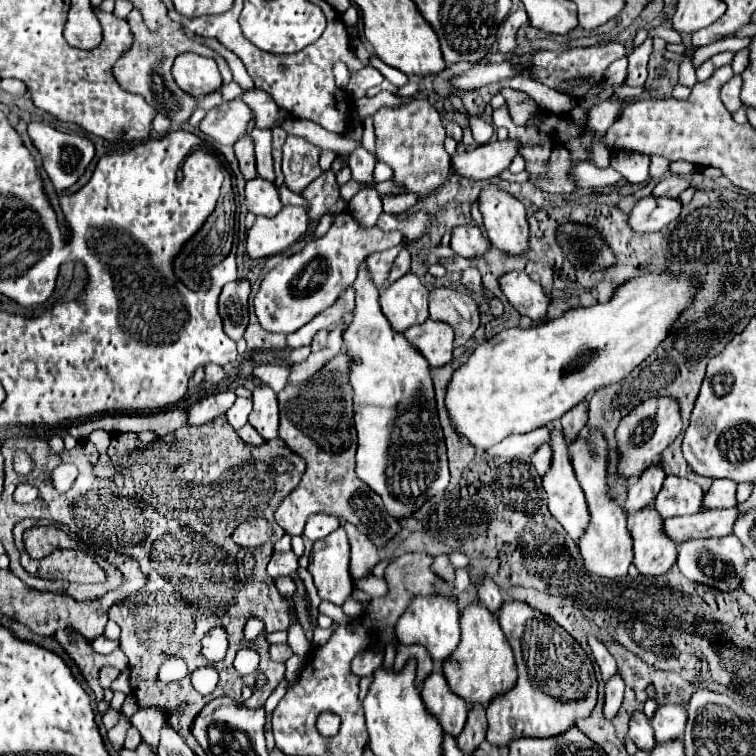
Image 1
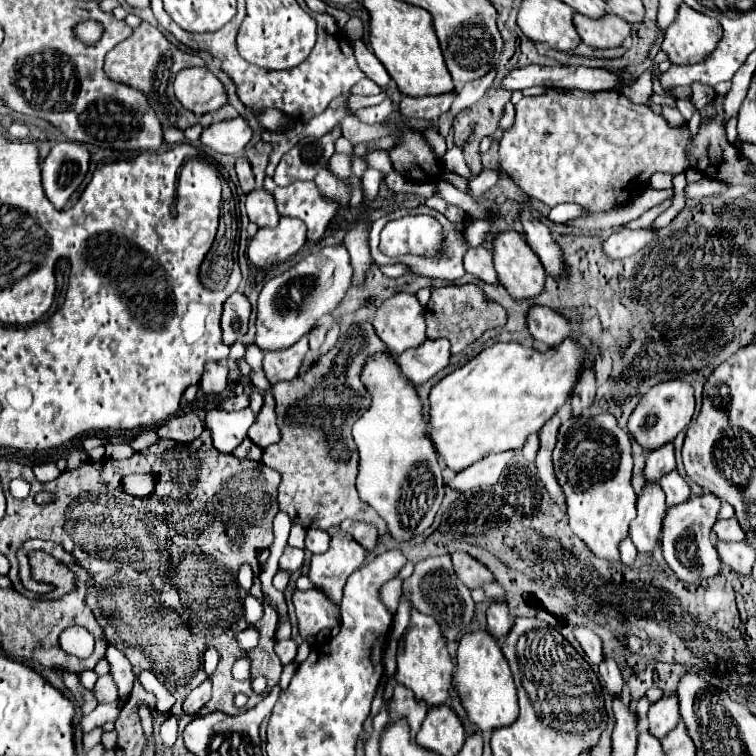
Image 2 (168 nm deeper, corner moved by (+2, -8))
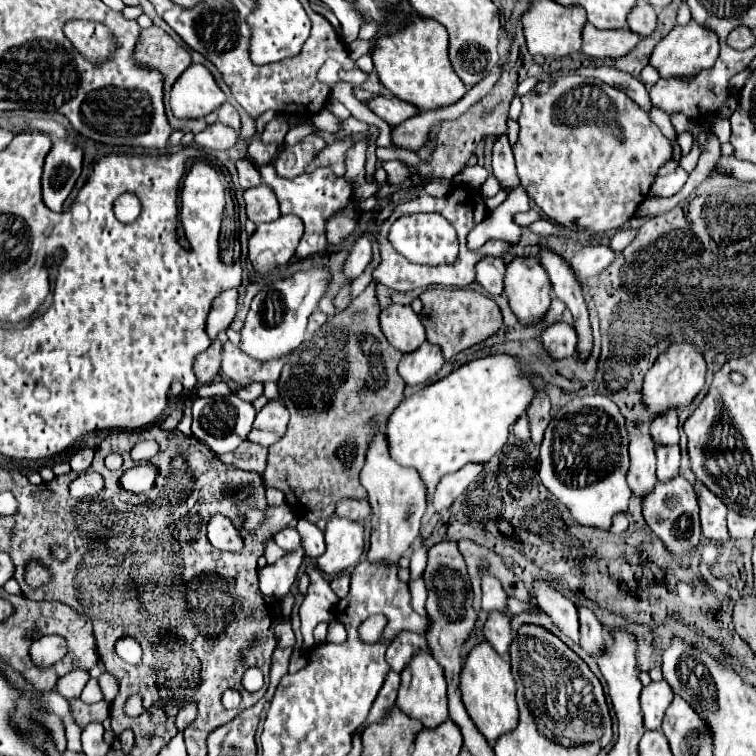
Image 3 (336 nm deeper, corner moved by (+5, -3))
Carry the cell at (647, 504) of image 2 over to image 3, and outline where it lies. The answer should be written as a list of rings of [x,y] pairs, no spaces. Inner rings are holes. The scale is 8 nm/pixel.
[[[633,426],[629,430],[629,456],[631,466],[627,472],[627,482],[631,492],[641,500],[655,484],[655,444],[651,434],[641,434]]]

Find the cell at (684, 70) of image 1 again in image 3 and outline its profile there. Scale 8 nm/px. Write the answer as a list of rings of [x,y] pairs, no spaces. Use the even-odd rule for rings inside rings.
[[[677,168],[673,174],[667,174],[667,176],[661,176],[655,180],[653,184],[653,190],[663,196],[663,198],[671,198],[675,194],[681,192],[681,188],[685,186],[689,174],[683,170],[683,168]]]

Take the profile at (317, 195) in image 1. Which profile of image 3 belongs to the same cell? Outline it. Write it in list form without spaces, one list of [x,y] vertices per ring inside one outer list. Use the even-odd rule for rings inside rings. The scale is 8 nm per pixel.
[[[345,136],[343,140],[331,144],[331,146],[325,146],[311,162],[307,168],[319,168],[319,166],[327,166],[331,168],[337,176],[343,176],[345,174],[345,154],[347,150],[353,146],[353,138],[351,136]]]

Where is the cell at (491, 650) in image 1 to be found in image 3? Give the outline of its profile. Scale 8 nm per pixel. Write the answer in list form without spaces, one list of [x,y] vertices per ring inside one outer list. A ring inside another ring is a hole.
[[[483,642],[475,646],[461,670],[461,700],[465,704],[465,710],[469,718],[475,722],[477,730],[485,736],[485,740],[495,746],[495,742],[507,734],[513,732],[519,724],[519,710],[515,702],[515,680],[511,674],[509,662],[501,660],[501,656],[489,646],[489,642]]]

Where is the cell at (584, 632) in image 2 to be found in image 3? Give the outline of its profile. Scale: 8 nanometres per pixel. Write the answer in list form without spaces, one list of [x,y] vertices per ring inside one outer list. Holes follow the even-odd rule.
[[[535,580],[533,582],[533,590],[537,596],[537,604],[541,606],[541,610],[545,610],[551,620],[573,640],[579,642],[579,634],[577,634],[577,608],[571,600],[567,600],[561,592],[557,592],[551,584],[547,584],[545,580]]]

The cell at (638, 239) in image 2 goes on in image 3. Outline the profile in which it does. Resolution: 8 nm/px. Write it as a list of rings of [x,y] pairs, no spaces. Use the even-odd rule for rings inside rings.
[[[585,246],[583,250],[579,250],[573,260],[569,262],[573,274],[577,276],[579,282],[597,276],[601,270],[605,270],[605,266],[609,266],[609,262],[613,262],[617,254],[609,248],[609,246]]]

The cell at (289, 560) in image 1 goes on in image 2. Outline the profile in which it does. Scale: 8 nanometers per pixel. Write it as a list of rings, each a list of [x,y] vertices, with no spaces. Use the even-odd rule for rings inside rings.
[[[286,547],[282,557],[280,557],[280,569],[286,573],[296,573],[302,567],[304,561],[304,551],[302,549],[294,549],[294,547]]]

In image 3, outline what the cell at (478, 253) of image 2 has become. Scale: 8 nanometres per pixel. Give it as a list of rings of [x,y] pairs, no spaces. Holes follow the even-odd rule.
[[[483,258],[477,264],[477,282],[485,288],[487,294],[491,296],[503,294],[503,278],[505,278],[503,258]]]

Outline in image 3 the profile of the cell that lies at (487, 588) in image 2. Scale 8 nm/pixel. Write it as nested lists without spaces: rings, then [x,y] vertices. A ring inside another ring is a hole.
[[[508,596],[507,608],[513,614],[518,614],[524,611],[538,613],[536,608],[534,609],[532,606],[529,606],[528,604],[521,602],[511,596]]]

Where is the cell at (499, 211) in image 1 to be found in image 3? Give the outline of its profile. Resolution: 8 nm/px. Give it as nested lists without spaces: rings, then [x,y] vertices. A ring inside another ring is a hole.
[[[517,258],[507,264],[505,294],[523,326],[539,324],[551,304],[551,282],[535,258]]]

